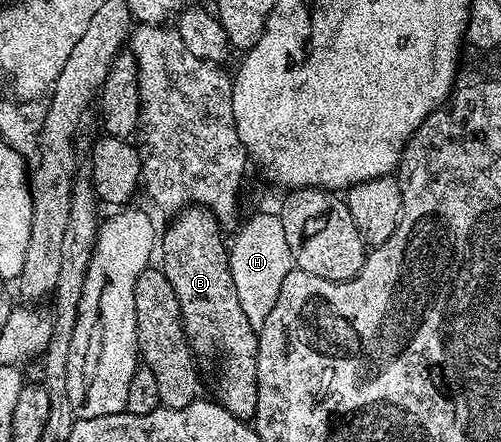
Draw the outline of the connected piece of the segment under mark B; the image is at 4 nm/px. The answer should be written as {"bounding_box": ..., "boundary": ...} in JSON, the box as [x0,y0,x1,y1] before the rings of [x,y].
{"bounding_box":[160,207,258,420],"boundary":[[[183,207],[173,216],[174,219],[160,235],[160,266],[164,277],[172,285],[176,293],[176,301],[180,301],[182,328],[191,348],[199,356],[214,355],[218,351],[218,380],[214,383],[216,402],[237,419],[253,420],[256,413],[256,361],[258,360],[258,333],[248,323],[240,300],[236,297],[235,282],[229,268],[230,253],[227,240],[222,240],[223,226],[214,214],[206,207]]]}

